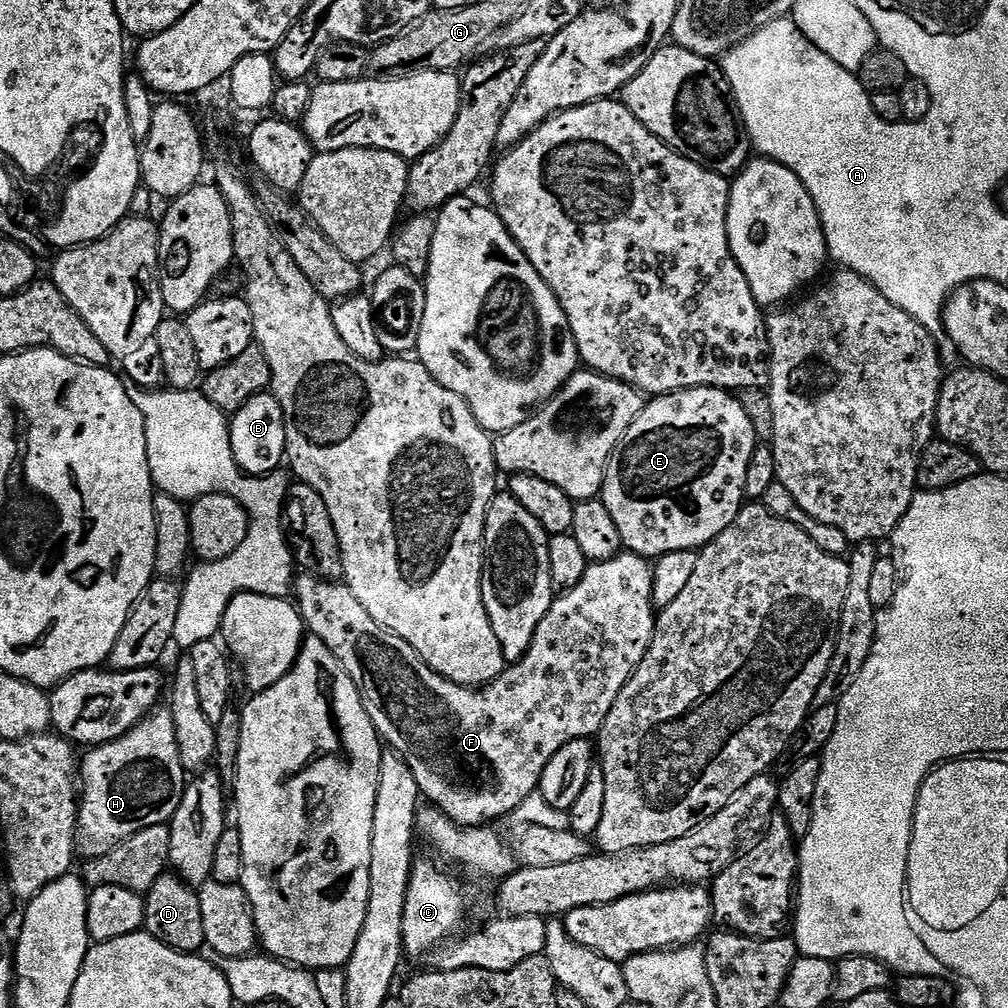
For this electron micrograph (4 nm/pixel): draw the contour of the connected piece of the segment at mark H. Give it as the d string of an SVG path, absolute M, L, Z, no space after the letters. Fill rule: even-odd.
M171 707L153 708L125 736L85 752L78 764L76 810L76 850L85 861L110 854L138 830L171 821L182 802L186 783Z

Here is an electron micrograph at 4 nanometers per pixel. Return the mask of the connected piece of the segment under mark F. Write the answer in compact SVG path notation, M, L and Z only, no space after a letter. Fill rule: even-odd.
M625 551L619 556L609 560L597 560L589 563L586 574L582 574L582 582L578 586L561 591L553 599L550 610L542 622L538 622L538 630L530 642L530 650L521 660L515 661L511 666L505 667L504 672L497 680L479 688L465 688L462 684L455 684L446 679L445 676L439 676L434 669L428 667L421 660L417 652L407 644L402 638L395 636L393 632L386 631L381 624L374 622L370 614L366 614L366 606L354 598L354 594L348 589L348 585L343 582L333 582L330 580L320 580L316 576L300 574L294 580L294 603L300 610L300 616L304 619L305 629L311 635L322 638L326 646L340 660L342 667L352 675L356 685L360 688L360 697L364 700L366 714L374 722L377 732L380 733L383 743L391 751L396 752L410 766L414 778L418 782L423 799L429 805L435 806L439 811L448 817L449 821L456 826L484 826L487 820L496 820L499 816L508 816L515 813L540 787L540 779L554 754L562 750L575 740L586 740L595 737L599 733L600 727L606 722L606 714L614 706L618 694L622 694L622 686L634 674L634 670L642 662L646 650L652 641L652 635L656 629L657 609L652 603L652 574L654 568L645 557L636 555L635 552Z

